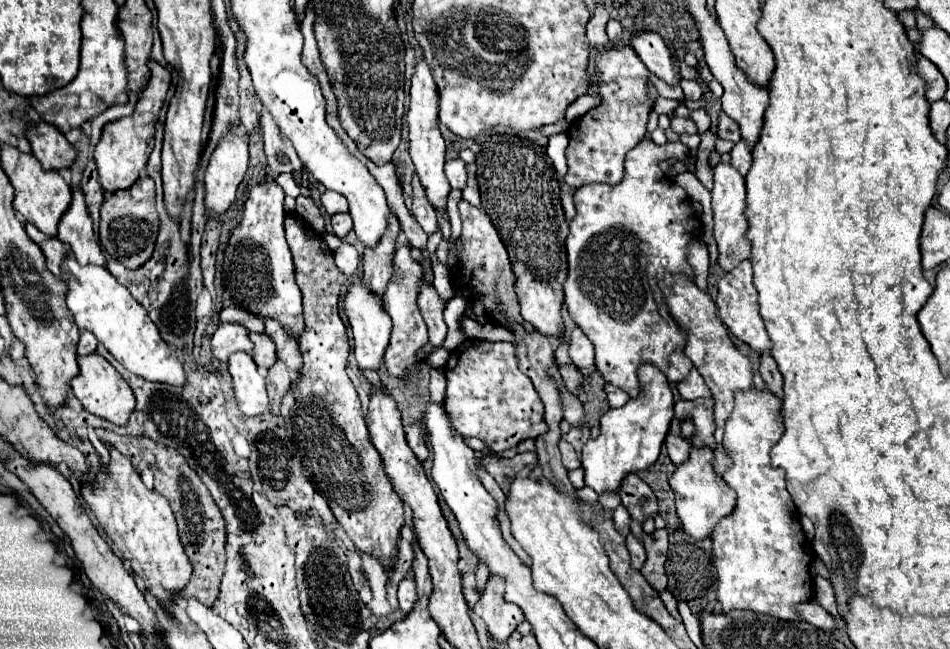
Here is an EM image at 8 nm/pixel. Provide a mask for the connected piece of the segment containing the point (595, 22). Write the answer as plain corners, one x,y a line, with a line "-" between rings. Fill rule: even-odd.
596,6
592,12
592,18
588,20
586,26
586,42
590,50
604,50
610,46
608,34
606,34
606,22
608,22
608,12
604,6

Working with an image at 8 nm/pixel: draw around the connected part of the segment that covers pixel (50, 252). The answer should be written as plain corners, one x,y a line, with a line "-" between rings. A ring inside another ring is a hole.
26,224
26,232
28,232
28,236
40,246
40,250
44,252
44,256
46,256
46,266
48,266
48,270
54,274
54,276
62,276
62,272
60,272
60,264
62,264
62,260
64,260
64,254
66,254
66,250
68,250
68,246
64,244
64,242
60,242
56,236
44,236
34,224

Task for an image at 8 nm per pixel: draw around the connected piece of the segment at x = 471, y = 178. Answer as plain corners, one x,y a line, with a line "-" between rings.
468,172
468,184
466,184
466,188
462,190
462,198
464,198
466,202
470,202
472,206
480,206
480,190
478,190
476,174
474,174
474,172

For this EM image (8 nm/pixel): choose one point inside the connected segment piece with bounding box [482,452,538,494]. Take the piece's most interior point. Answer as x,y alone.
503,469

